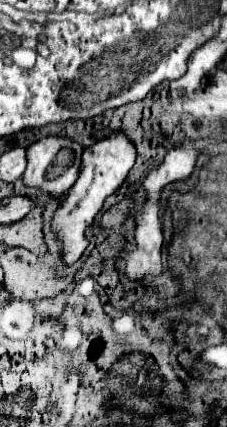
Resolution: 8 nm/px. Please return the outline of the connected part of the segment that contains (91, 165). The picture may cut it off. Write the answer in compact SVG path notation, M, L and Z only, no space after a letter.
M121 133L111 135L109 139L103 139L83 151L79 177L77 177L75 185L69 189L67 197L61 201L61 205L55 211L53 221L51 221L53 239L61 243L61 265L63 267L71 267L75 261L81 259L81 255L89 247L89 239L87 239L85 231L89 227L93 227L95 215L103 207L103 201L119 189L119 185L125 181L129 169L133 167L133 163L135 163L135 147Z

